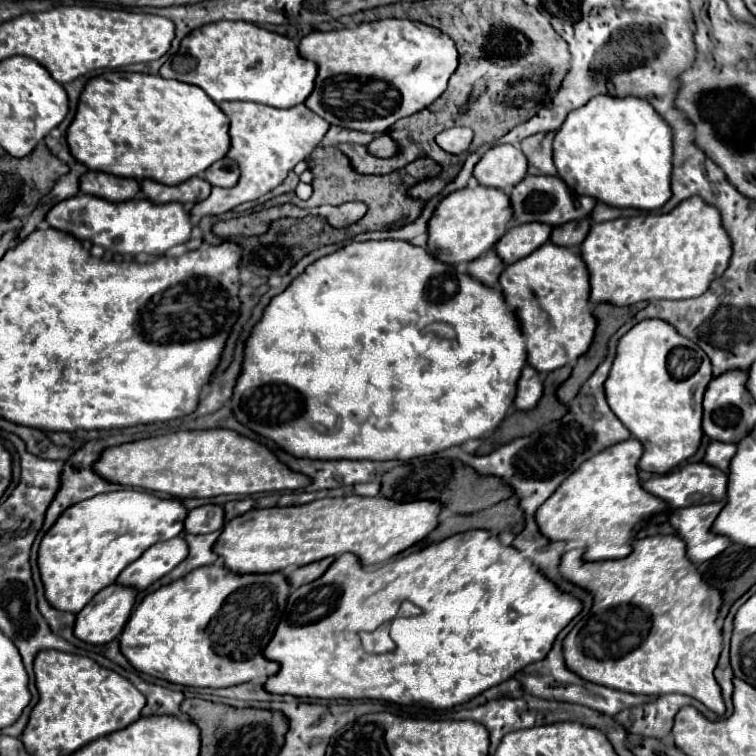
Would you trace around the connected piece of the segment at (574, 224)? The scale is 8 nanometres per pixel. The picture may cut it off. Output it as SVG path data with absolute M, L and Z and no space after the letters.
M589 217L581 219L581 221L571 221L569 225L561 225L561 229L553 229L553 235L551 235L551 241L557 243L557 245L563 245L563 247L579 247L587 233L591 229L591 221Z

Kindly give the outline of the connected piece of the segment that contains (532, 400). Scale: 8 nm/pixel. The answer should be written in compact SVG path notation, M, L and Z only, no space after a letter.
M529 365L523 369L519 379L519 389L515 397L517 409L533 409L537 401L543 395L543 375L537 373L537 369L529 369Z

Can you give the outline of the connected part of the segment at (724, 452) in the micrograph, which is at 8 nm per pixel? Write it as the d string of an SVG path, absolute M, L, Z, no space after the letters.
M713 441L709 447L707 447L707 453L705 453L705 461L717 469L723 469L727 471L729 469L729 461L733 459L733 455L737 453L737 445L729 445L729 443L719 443L719 441Z

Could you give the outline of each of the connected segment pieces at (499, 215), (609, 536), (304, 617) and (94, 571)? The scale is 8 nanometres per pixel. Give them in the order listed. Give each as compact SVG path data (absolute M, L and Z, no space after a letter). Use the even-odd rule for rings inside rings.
M465 187L447 195L435 209L429 221L429 251L443 263L473 261L481 253L489 251L507 231L507 223L513 217L509 209L509 197L493 187Z
M631 437L585 461L585 465L567 477L553 497L549 497L537 511L541 533L551 541L583 539L587 543L587 561L627 557L631 553L631 541L637 533L649 525L653 517L667 511L667 505L659 497L645 493L641 485L637 467L641 455L643 445Z
M487 529L453 535L375 571L365 571L357 563L357 557L343 553L323 577L289 595L283 619L265 649L265 657L277 661L281 669L267 679L265 689L269 693L289 693L295 697L383 699L399 705L431 705L435 709L465 703L481 691L511 679L521 667L541 661L561 629L581 613L583 603L561 591L535 567L531 557L511 545L503 545L499 535ZM401 601L415 603L421 615L397 617L395 611ZM385 621L391 621L391 639L397 647L381 655L365 653L359 633L373 631Z
M119 489L85 499L61 513L39 547L39 571L47 601L61 611L79 613L101 589L113 585L119 573L151 545L183 531L187 509L181 501L161 499L147 491Z

